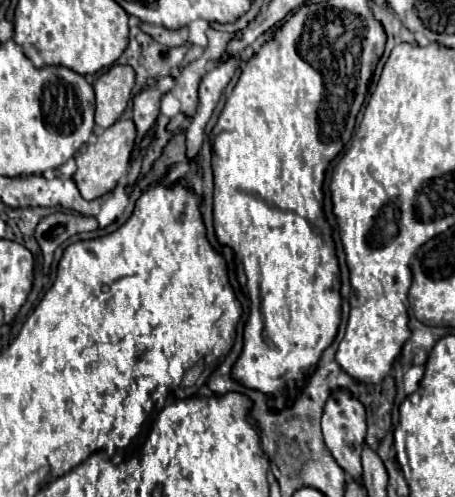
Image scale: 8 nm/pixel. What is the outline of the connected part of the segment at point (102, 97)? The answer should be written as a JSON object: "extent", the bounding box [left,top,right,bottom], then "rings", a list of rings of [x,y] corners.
{"extent":[93,63,135,129],"rings":[[[119,63],[109,67],[105,73],[101,73],[95,79],[93,83],[97,97],[95,123],[101,129],[111,127],[125,111],[133,83],[135,83],[135,71],[129,65],[119,65]]]}

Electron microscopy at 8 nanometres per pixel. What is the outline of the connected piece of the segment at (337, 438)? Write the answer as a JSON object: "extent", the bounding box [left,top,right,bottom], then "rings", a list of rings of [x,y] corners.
{"extent":[321,389,367,481],"rings":[[[337,389],[331,393],[323,407],[323,417],[321,417],[321,429],[323,429],[323,439],[335,461],[343,467],[347,477],[361,481],[361,451],[365,443],[365,433],[367,433],[367,421],[365,421],[365,407],[359,399],[351,395],[347,389]]]}

